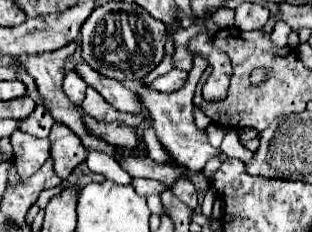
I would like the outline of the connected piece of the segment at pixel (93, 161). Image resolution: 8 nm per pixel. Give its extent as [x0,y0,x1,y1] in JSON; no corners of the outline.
[87,151,131,185]

